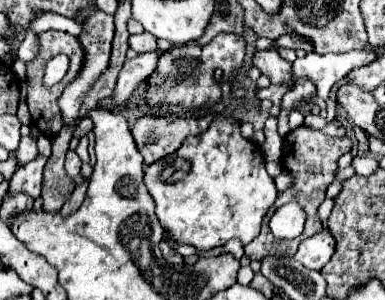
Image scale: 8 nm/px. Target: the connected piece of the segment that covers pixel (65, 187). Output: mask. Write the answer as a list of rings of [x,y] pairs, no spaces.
[[[77,122],[73,126],[63,126],[63,130],[53,138],[53,154],[45,166],[45,176],[43,176],[43,208],[47,212],[59,212],[61,206],[69,200],[69,196],[75,190],[75,182],[65,174],[65,154],[69,150],[69,142],[73,138]]]

